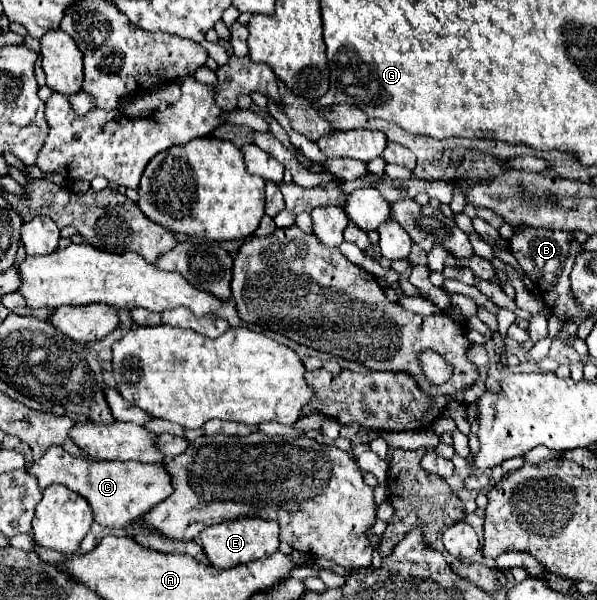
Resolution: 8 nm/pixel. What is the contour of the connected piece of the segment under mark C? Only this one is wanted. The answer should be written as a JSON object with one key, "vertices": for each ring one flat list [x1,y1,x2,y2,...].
{"vertices":[[60,446,48,448,48,452,36,460,28,472,36,476,38,486,44,490,50,484,62,484,78,494,82,494,92,506,94,520,108,528,128,528,136,518,144,516,160,500,166,500,174,488,164,464,144,464,144,462,104,462,74,458]]}

